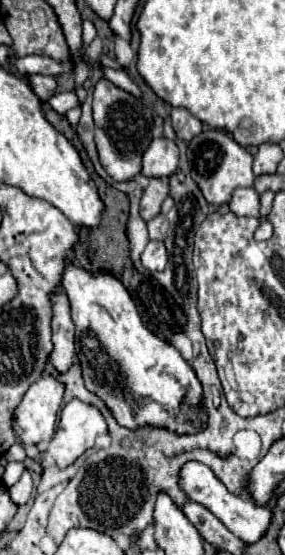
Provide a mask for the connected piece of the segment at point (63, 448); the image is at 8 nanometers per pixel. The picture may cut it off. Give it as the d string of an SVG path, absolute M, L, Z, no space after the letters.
M72 400L62 410L60 426L48 444L48 452L64 468L92 448L96 438L104 434L108 434L108 424L102 412L92 404Z

